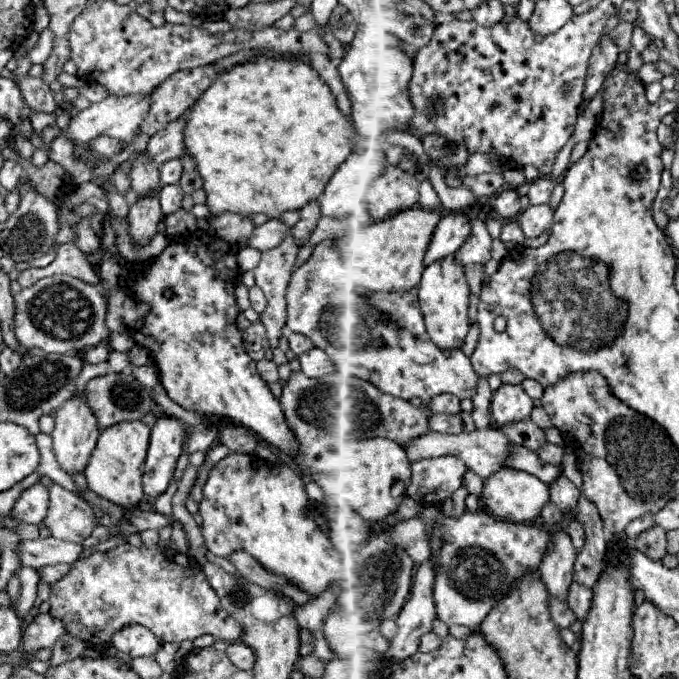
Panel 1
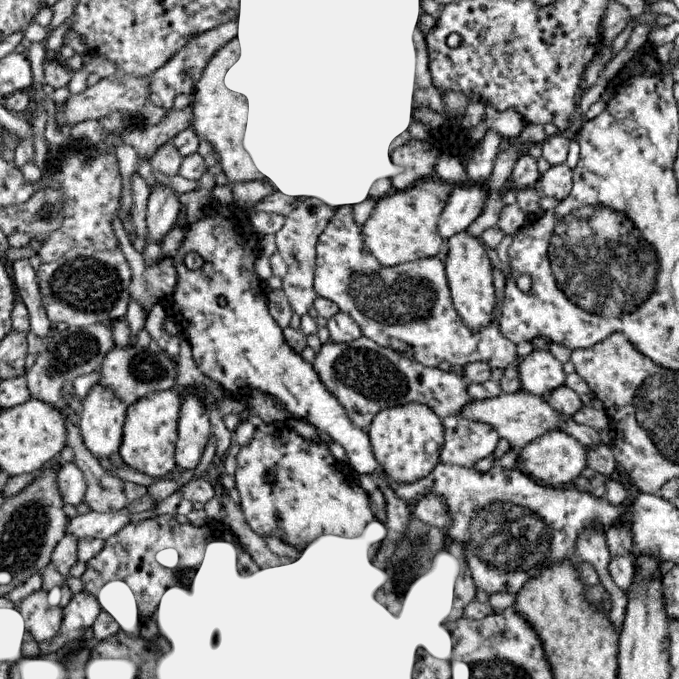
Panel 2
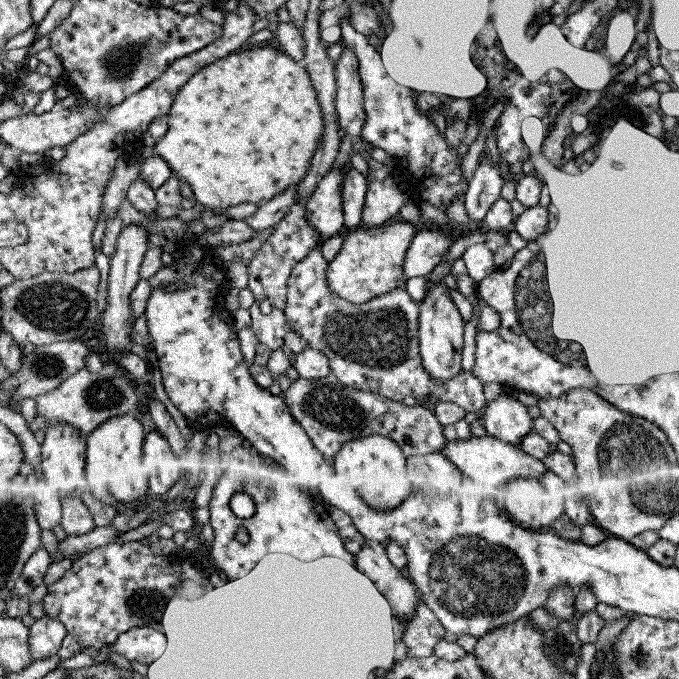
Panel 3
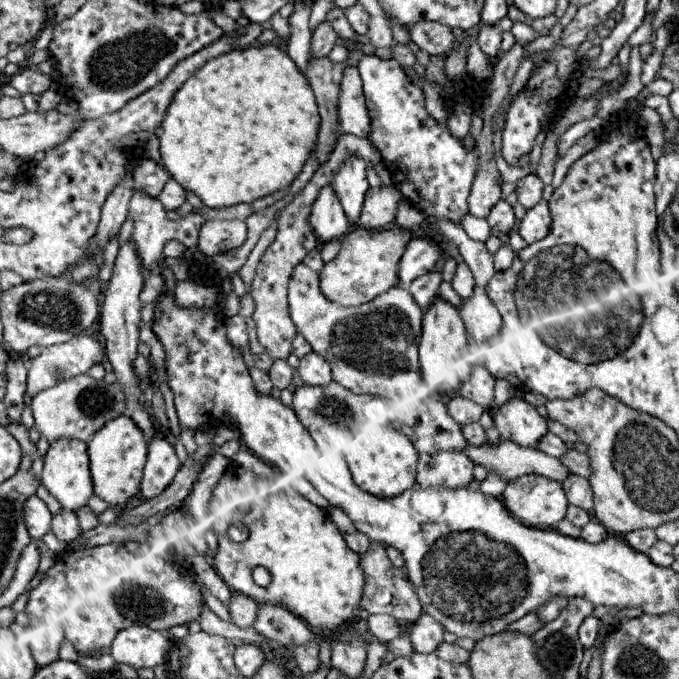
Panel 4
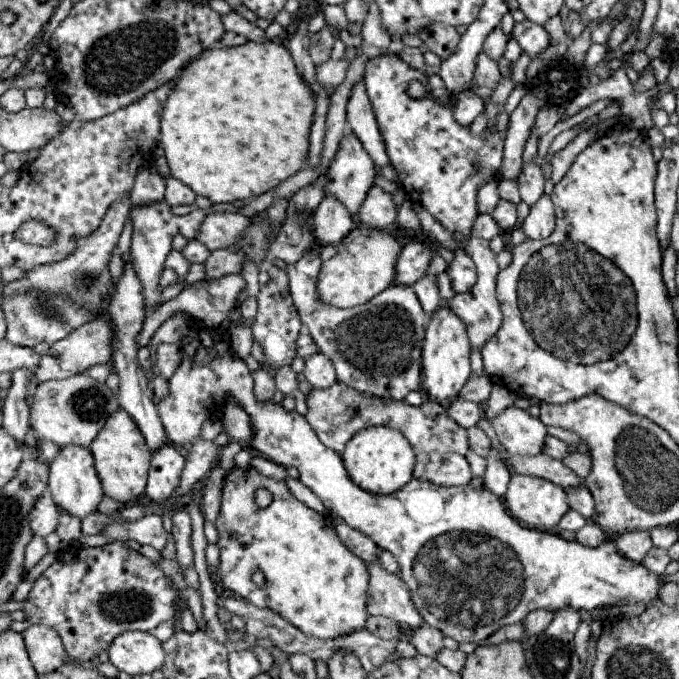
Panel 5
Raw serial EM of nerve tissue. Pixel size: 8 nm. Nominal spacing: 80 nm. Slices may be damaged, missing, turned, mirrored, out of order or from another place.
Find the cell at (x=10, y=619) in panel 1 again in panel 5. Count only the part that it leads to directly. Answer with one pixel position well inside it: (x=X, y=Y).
(x=10, y=672)

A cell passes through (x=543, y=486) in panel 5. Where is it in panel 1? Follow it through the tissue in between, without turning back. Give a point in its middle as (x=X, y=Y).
(x=510, y=495)

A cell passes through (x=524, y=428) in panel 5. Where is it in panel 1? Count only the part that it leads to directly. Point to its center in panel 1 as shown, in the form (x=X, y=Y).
(x=509, y=403)

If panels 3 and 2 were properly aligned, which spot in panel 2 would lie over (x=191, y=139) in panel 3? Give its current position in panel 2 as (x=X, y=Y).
(x=214, y=112)

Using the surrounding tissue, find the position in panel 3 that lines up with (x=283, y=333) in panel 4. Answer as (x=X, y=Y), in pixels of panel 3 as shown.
(x=281, y=331)

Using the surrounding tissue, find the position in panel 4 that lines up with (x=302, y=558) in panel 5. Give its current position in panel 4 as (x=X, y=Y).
(x=306, y=556)

